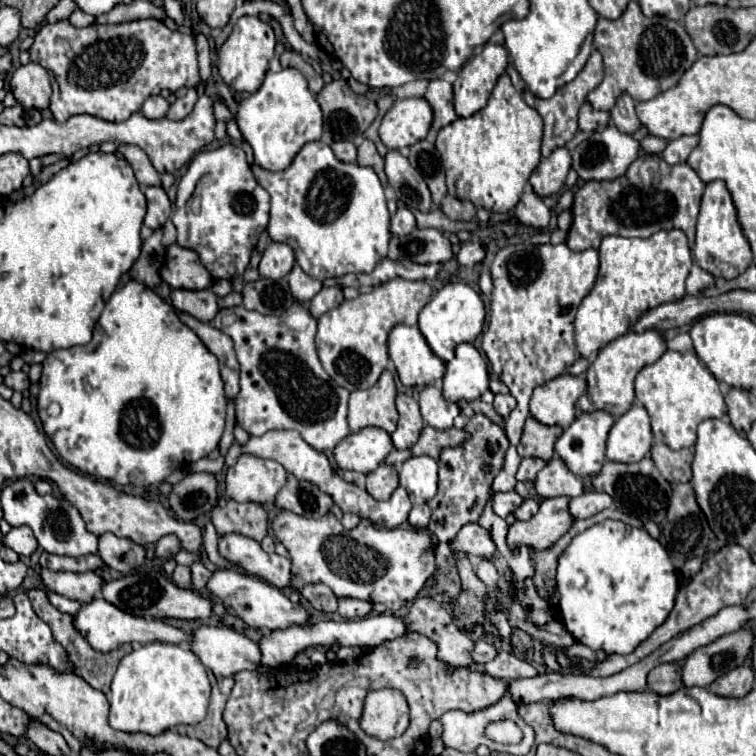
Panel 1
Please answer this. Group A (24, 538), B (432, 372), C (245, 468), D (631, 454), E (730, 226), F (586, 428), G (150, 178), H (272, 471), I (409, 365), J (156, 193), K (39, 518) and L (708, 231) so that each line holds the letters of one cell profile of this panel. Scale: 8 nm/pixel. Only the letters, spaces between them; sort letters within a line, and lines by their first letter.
A
B I
C H
D
E L
F
G
J
K

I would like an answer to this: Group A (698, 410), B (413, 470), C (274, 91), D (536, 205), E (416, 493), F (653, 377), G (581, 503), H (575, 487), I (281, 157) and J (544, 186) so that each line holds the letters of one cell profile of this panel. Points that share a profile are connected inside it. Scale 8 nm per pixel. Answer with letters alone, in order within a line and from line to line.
A F
B E
C I
D
G
H
J

